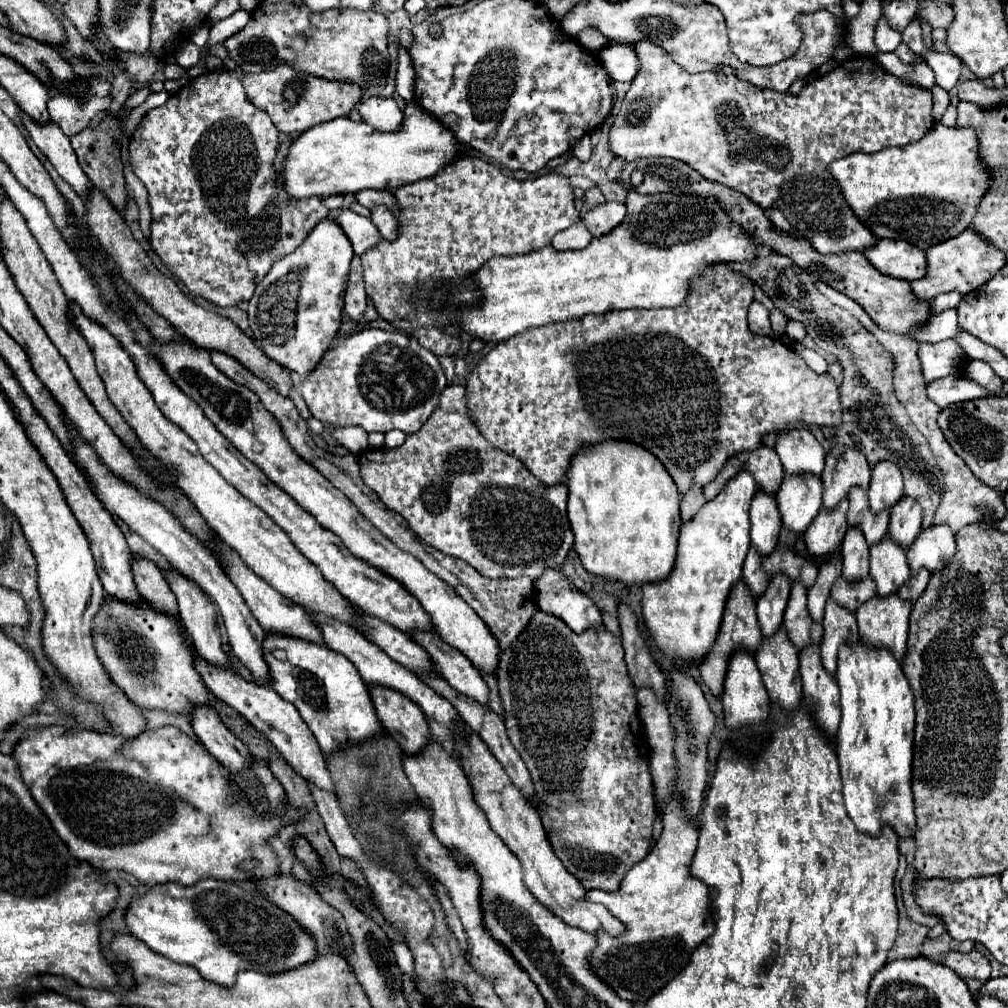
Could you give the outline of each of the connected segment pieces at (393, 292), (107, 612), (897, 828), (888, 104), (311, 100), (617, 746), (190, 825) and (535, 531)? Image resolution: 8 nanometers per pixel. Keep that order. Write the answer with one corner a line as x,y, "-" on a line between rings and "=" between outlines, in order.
458,158
452,164
444,166
438,174
430,178
422,178
418,182
406,184
398,188
396,198
400,202
400,234
394,242
380,242
374,250
362,254
364,268
364,284
366,294
378,308
380,316
394,324
394,312
398,314
398,328
402,332
412,332
412,336
436,356
453,356
462,344
457,343
460,336
450,336
444,328
450,324
450,314
428,314
424,306
412,308
408,306
408,296
412,292
402,290
404,284
412,284
412,288
422,284
436,282
458,282
462,284
462,292
456,296
458,302
472,302
474,292
466,290
466,276
474,274
490,256
495,254
526,254
550,245
553,237
560,231
570,228
580,220
580,214
574,208
574,194
570,182
558,174
546,174
534,180
516,180
506,176
498,166
484,162
480,158
=
104,594
102,606
92,618
90,628
94,650
104,670
130,702
144,710
162,710
168,716
184,716
188,722
192,722
196,708
206,706
214,710
220,720
234,732
234,736
238,736
244,744
268,748
268,738
260,730
246,726
242,716
220,714
220,706
214,702
214,694
208,690
194,666
196,654
194,646
190,644
190,636
178,624
180,622
174,616
170,618
168,612
156,610
144,598
140,602
124,602
116,596
=
862,644
858,646
842,646
840,654
838,654
838,672
836,672
836,680
840,686
840,708
842,708
842,720
840,720
840,728
836,734
836,754
838,754
838,762
840,762
840,776
842,776
842,794
844,794
844,804
848,810
848,816
852,818
852,822
856,824
856,828
862,834
868,836
880,836
884,826
890,826
900,838
914,838
916,834
916,802
914,802
914,794
912,794
912,758
914,758
914,694
910,694
910,684
906,682
906,676
902,674
902,666
900,662
886,650
870,650
=
638,42
636,54
642,62
642,72
630,84
622,102
620,114
610,128
610,152
614,158
634,162
638,158
666,156
690,164
704,178
726,184
746,194
760,208
778,206
788,218
790,226
806,240
812,242
818,252
844,252
864,250
878,242
872,238
842,202
842,194
826,174
830,162
848,156
852,152
880,152
888,146
904,146
920,140
932,128
932,92
922,86
914,86
904,78
888,74
870,56
858,56
832,72
808,82
798,96
778,94
774,90
756,88
750,82
742,82
736,76
724,76
714,72
688,74
660,46
650,42
=
278,66
270,72
260,74
248,74
242,80
246,94
250,102
254,102
256,108
264,110
274,126
288,136
298,136
300,132
330,122
340,116
350,116
352,110
358,108
358,102
362,102
364,92
354,82
338,82
338,80
326,80
318,76
310,76
306,72
296,72
290,66
=
540,612
534,614
534,620
530,620
532,626
528,626
518,640
512,642
510,648
506,648
500,656
500,664
498,664
498,688
500,688
500,698
506,710
506,730
510,736
510,742
514,744
514,748
518,750
518,754
522,756
522,760
526,762
532,782
536,786
536,792
542,800
542,822
544,828
548,832
548,838
554,846
554,852
558,854
558,858
562,858
562,862
566,864
566,868
580,878
582,886
586,890
604,890
604,892
616,892
620,888
622,878
626,876
626,872
638,864
652,848
652,824
656,818
656,802
654,802
654,782
650,776
650,748
646,742
646,728
642,726
642,720
638,718
638,710
636,710
636,688
628,678
626,672
626,664
624,664
624,650
622,650
622,640
612,636
608,630
588,630
586,634
574,634
570,628
564,626
564,622
560,618
554,618
552,614
=
66,726
34,728
34,730
28,730
22,740
16,742
16,746
12,750
12,758
18,764
18,770
22,774
22,782
30,790
32,798
36,800
36,804
40,804
42,812
50,818
52,828
62,838
62,842
68,846
70,854
74,858
86,860
90,866
102,868
102,870
124,870
124,872
136,876
146,886
152,886
156,882
182,882
186,886
192,886
194,882
198,882
202,878
242,880
242,874
238,874
238,868
236,866
242,860
246,860
246,858
258,858
260,860
258,874
274,874
274,870
278,870
278,864
276,864
276,852
270,846
270,838
274,834
278,834
278,830
280,830
282,824
296,822
302,816
298,810
292,810
288,806
288,814
286,814
284,820
280,820
276,816
274,818
260,818
256,814
256,810
250,804
246,804
234,792
232,784
228,782
228,774
222,774
222,766
218,762
214,762
214,758
200,744
192,742
186,734
182,734
174,726
164,726
164,728
158,728
154,732
146,730
146,734
142,734
142,738
136,738
130,744
128,742
118,742
118,738
114,738
110,734
98,734
98,732
90,732
90,730
82,730
82,728
66,728
=
450,384
442,390
434,414
418,432
410,434
400,448
366,450
358,456
358,462
364,484
380,496
386,508
398,512
424,544
430,544
448,556
462,558
482,576
528,576
536,580
548,568
560,570
572,548
574,536
566,516
568,488
564,484
542,486
518,458
490,446
468,416
462,384

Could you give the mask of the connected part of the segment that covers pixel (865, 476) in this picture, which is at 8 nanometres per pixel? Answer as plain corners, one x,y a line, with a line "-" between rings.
834,446
826,456
826,466
822,472
822,498
824,508
834,510
842,500
846,500
852,488
868,490
870,466
862,454
848,446

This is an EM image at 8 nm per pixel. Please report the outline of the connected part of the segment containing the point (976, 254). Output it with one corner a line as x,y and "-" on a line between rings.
964,230
956,238
950,238
938,246
930,246
926,250
926,260
928,260
926,274
924,278
918,278
912,282
912,294
916,296
918,302
928,302
934,296
952,292
952,290
958,290
960,294
968,294
984,286
1006,264
1006,258
1000,250
994,250
994,246
990,246
984,240
978,240
976,236
978,234

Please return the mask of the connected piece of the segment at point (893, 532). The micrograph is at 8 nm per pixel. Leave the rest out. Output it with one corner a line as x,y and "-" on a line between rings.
906,496
894,510
890,510
890,524
888,524
888,536
904,550
912,546
916,536
920,534
922,524
922,510
918,510
916,502
910,502

